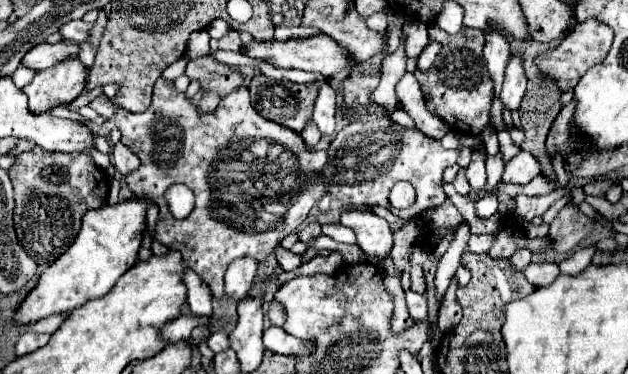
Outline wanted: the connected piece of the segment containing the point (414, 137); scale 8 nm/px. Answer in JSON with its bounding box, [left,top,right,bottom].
[114,76,460,298]

